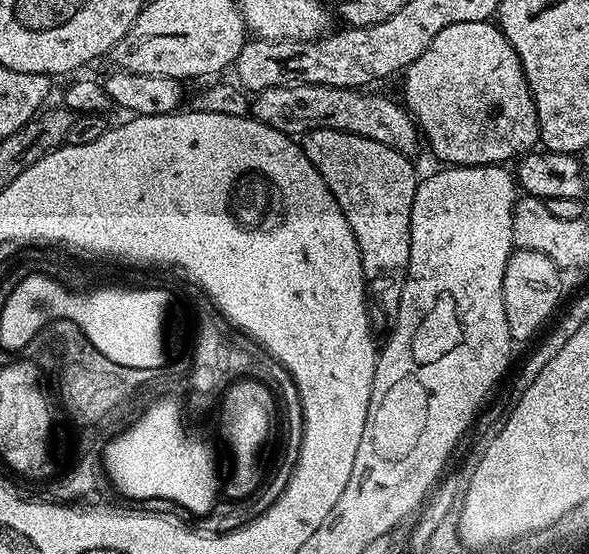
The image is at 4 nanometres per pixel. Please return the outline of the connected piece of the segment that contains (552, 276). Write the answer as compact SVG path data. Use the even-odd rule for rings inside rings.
M520 248L513 251L506 262L506 274L502 282L504 291L504 309L506 310L506 322L512 335L513 341L528 340L548 319L553 319L552 311L556 308L556 303L560 300L560 276L561 269L557 268L554 261L546 258L546 254L538 254L529 248Z

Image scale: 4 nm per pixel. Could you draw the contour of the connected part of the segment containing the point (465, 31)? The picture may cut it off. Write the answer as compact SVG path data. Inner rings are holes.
M454 22L436 35L434 42L402 73L404 96L402 103L412 117L420 135L432 147L432 152L445 165L473 168L479 164L504 164L533 151L540 144L540 123L536 99L528 88L522 62L495 23Z

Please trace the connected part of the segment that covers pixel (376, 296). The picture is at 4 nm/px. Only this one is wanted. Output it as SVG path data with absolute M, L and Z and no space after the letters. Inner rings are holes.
M319 128L313 132L305 132L302 147L306 158L314 162L314 170L322 174L330 194L342 206L342 214L346 214L346 222L350 222L350 230L354 230L354 238L358 242L358 250L362 258L362 270L367 291L371 299L380 304L395 306L400 303L404 273L410 258L410 214L414 206L414 194L418 183L418 175L412 169L413 161L407 156L398 154L398 150L390 150L390 146L382 146L382 142L374 142L374 138L362 138L358 134L350 134L342 130Z

